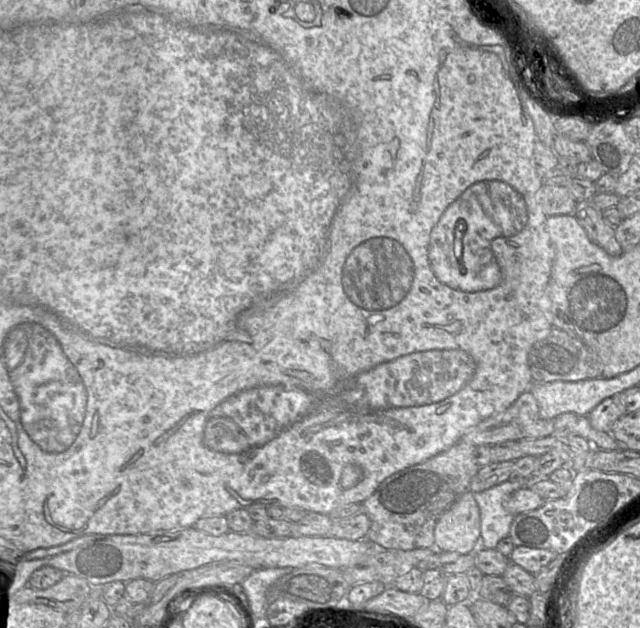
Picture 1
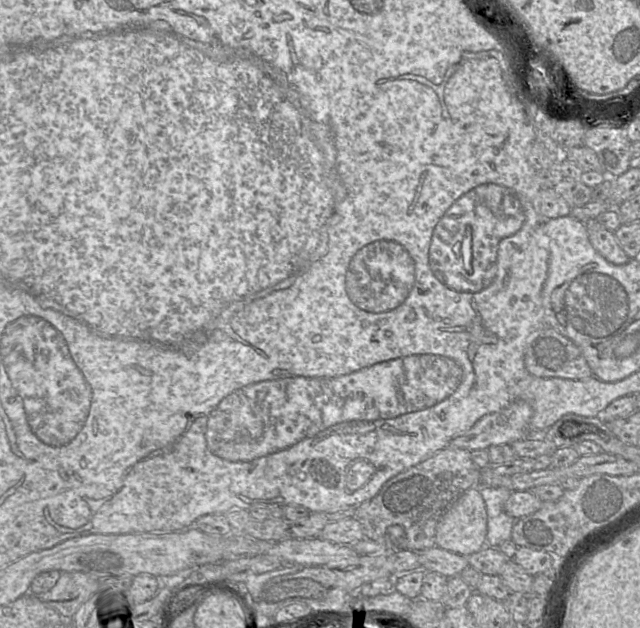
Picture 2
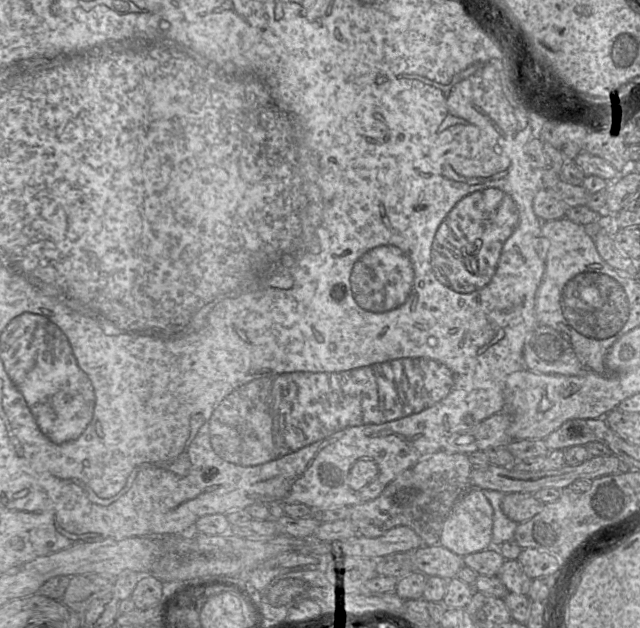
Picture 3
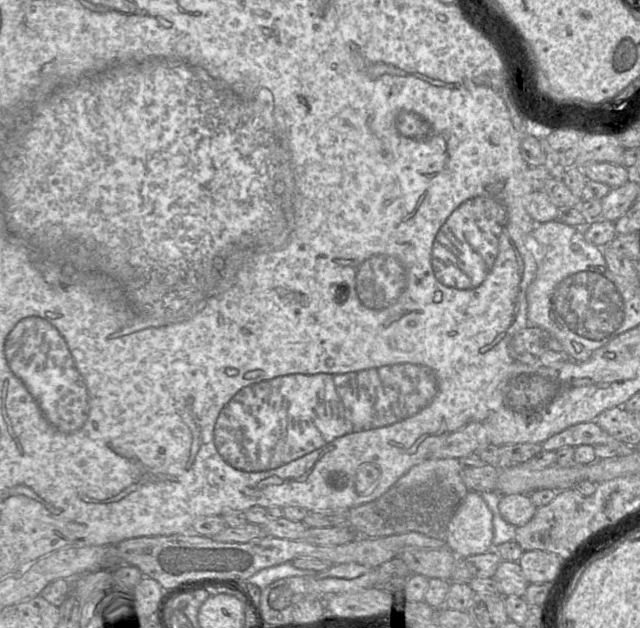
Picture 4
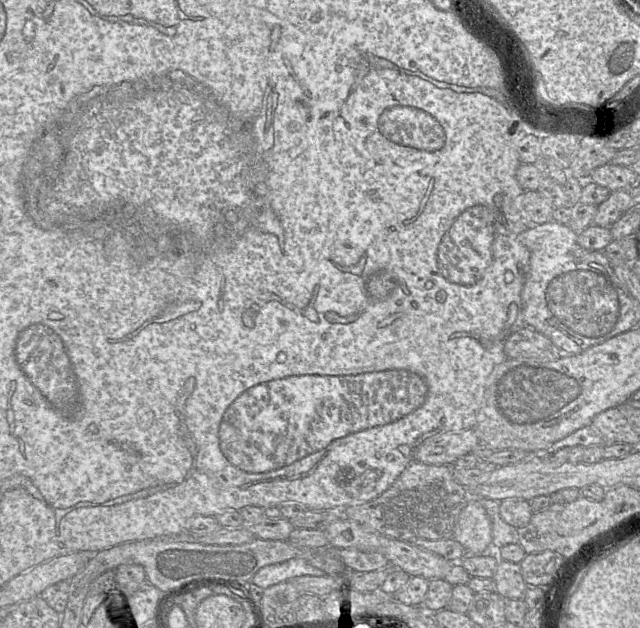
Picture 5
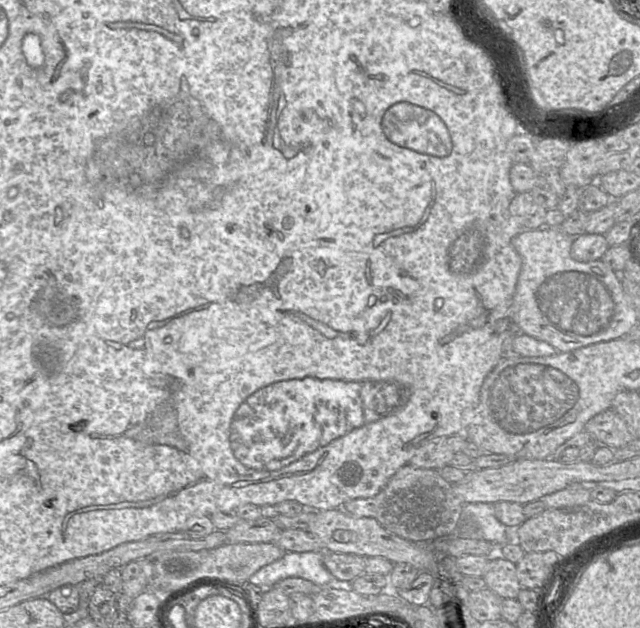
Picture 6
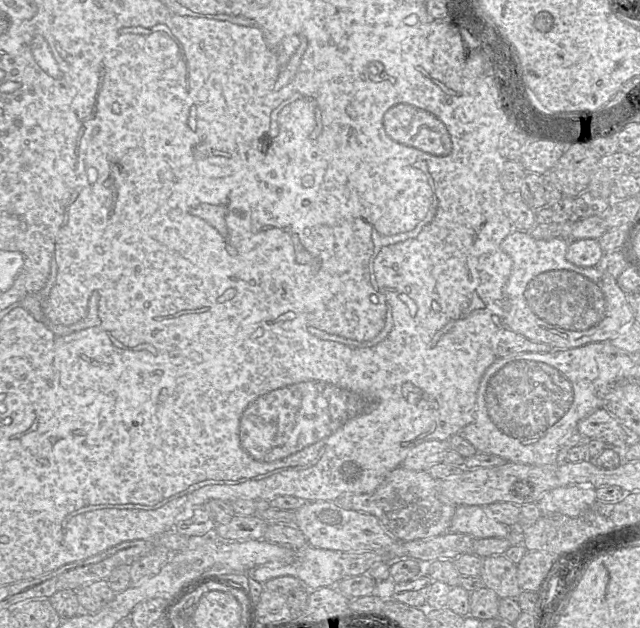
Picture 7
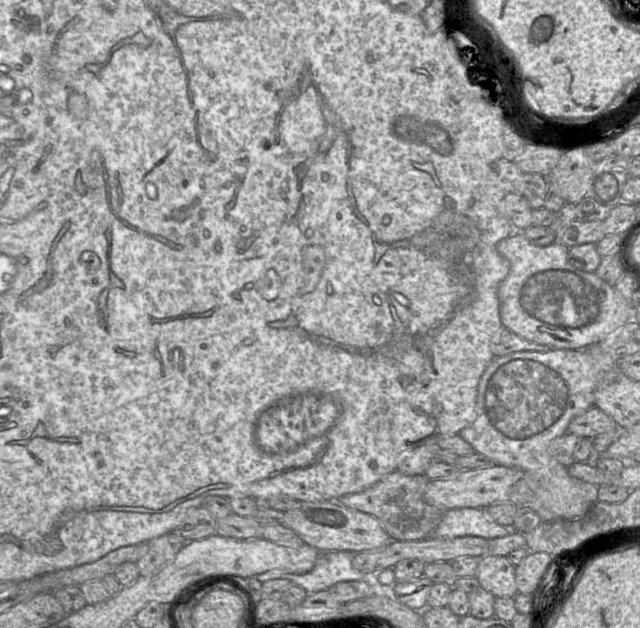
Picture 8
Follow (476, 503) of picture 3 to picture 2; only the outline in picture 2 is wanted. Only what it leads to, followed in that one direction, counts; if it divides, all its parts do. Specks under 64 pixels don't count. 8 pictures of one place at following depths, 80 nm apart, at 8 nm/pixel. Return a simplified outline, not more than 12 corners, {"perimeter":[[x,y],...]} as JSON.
{"perimeter":[[479,486],[460,494],[436,526],[436,546],[470,556],[486,546]]}

